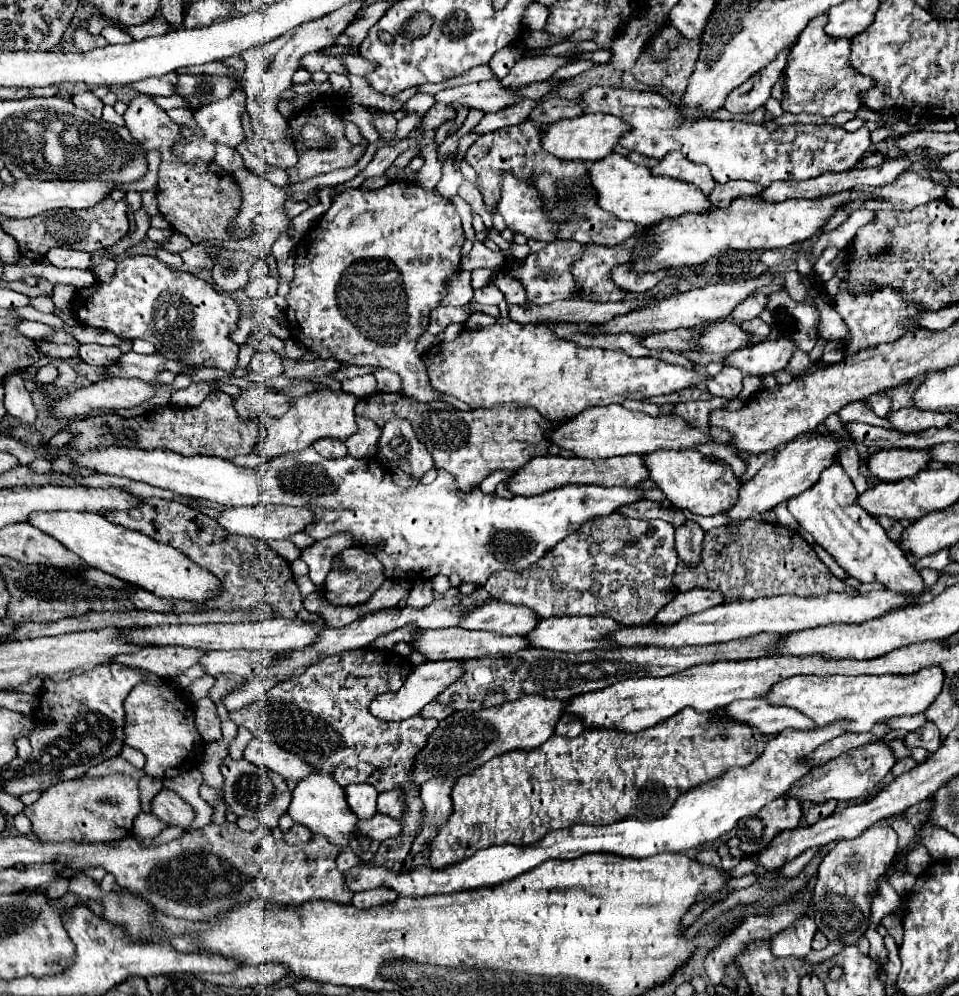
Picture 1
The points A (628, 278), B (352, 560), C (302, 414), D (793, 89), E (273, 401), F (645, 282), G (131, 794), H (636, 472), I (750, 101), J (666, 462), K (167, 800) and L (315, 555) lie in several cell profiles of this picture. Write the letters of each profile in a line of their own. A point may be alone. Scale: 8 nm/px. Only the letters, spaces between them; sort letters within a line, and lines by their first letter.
A F
B
C
D
E
G
H
I
J
K
L

